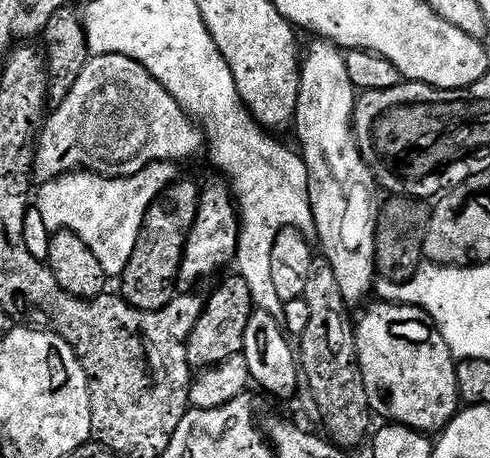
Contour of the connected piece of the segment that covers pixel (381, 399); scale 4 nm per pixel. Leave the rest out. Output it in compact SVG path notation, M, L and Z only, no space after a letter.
M369 302L363 308L365 311L361 313L360 320L354 323L356 361L366 385L369 408L375 414L377 411L384 418L382 420L393 424L425 433L443 432L448 422L458 414L462 403L456 380L457 360L452 350L446 345L440 330L432 324L432 318L420 307L411 307L408 303L375 302Z

